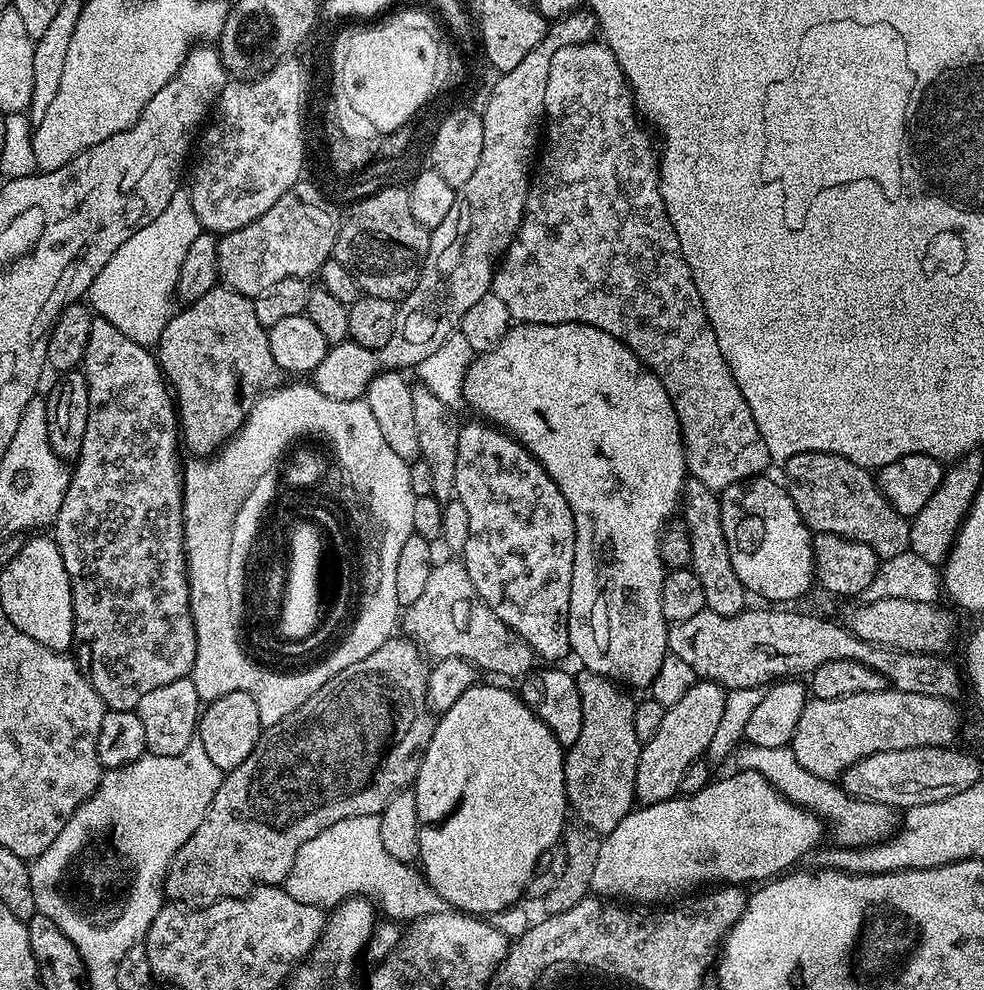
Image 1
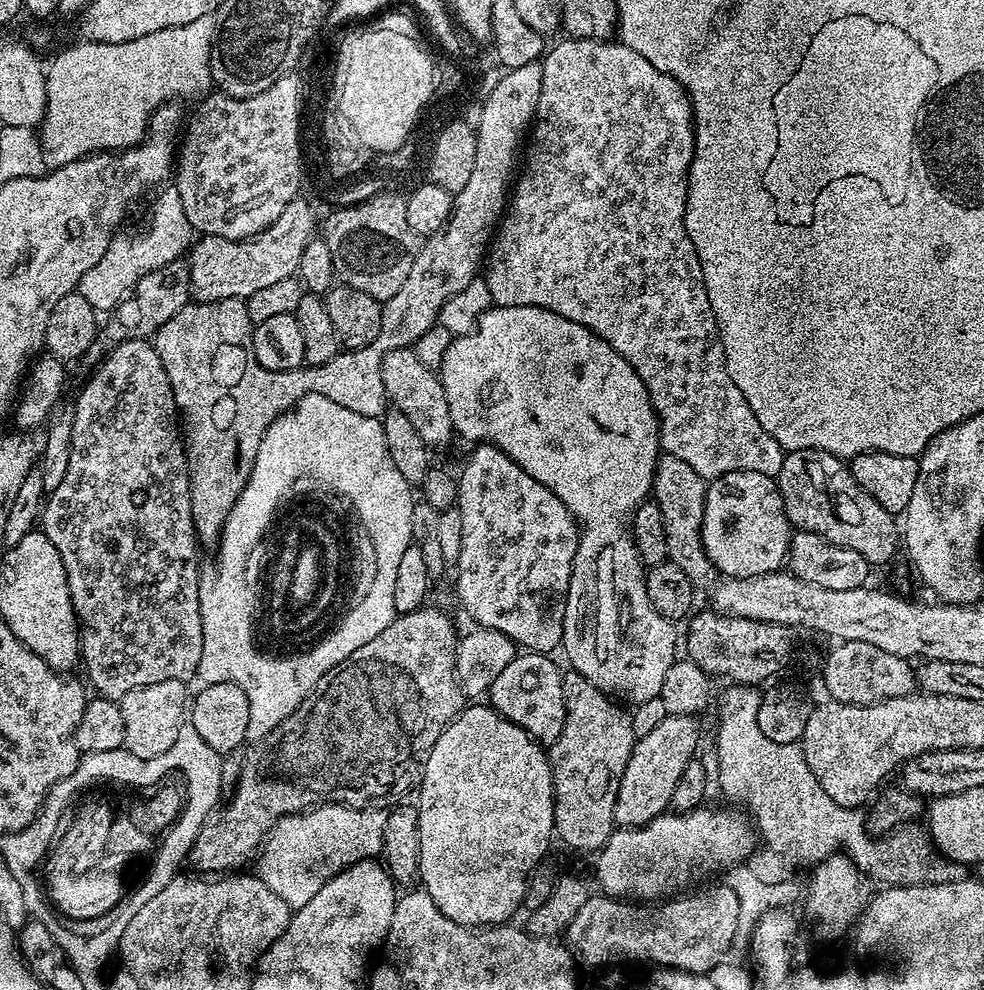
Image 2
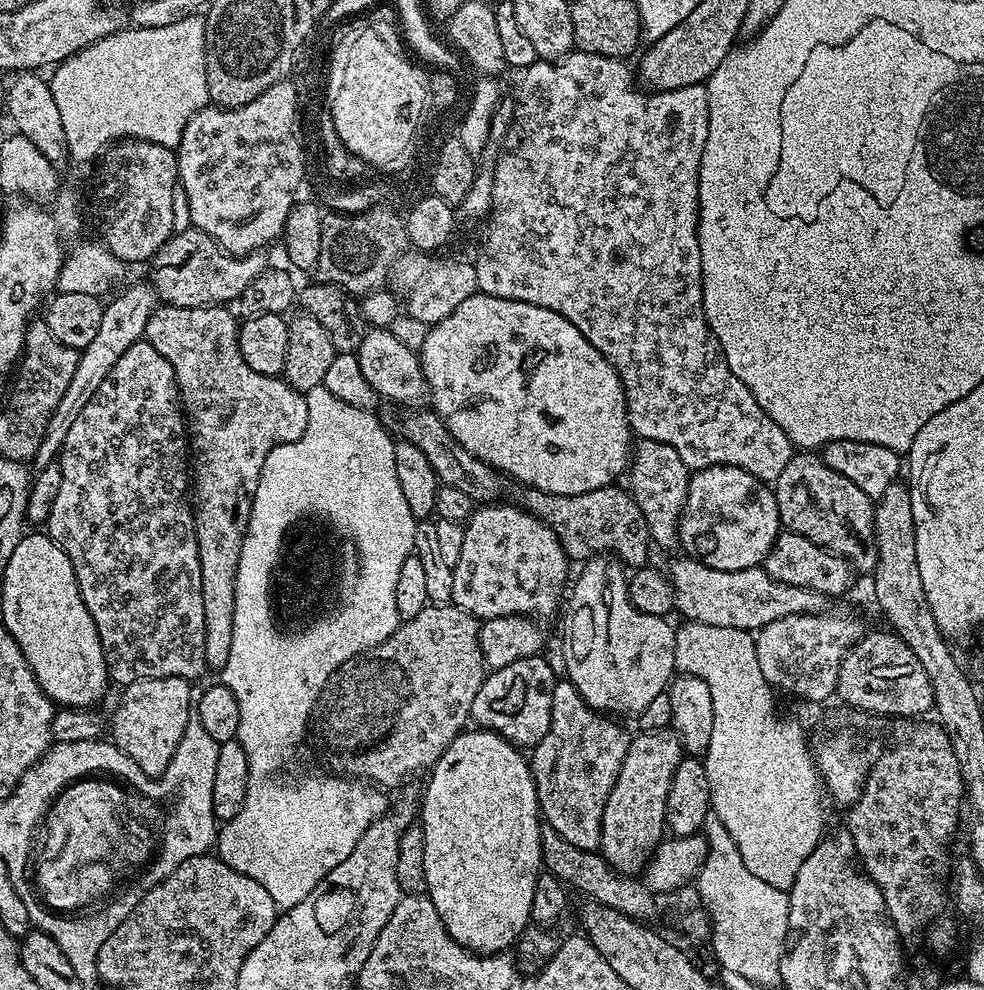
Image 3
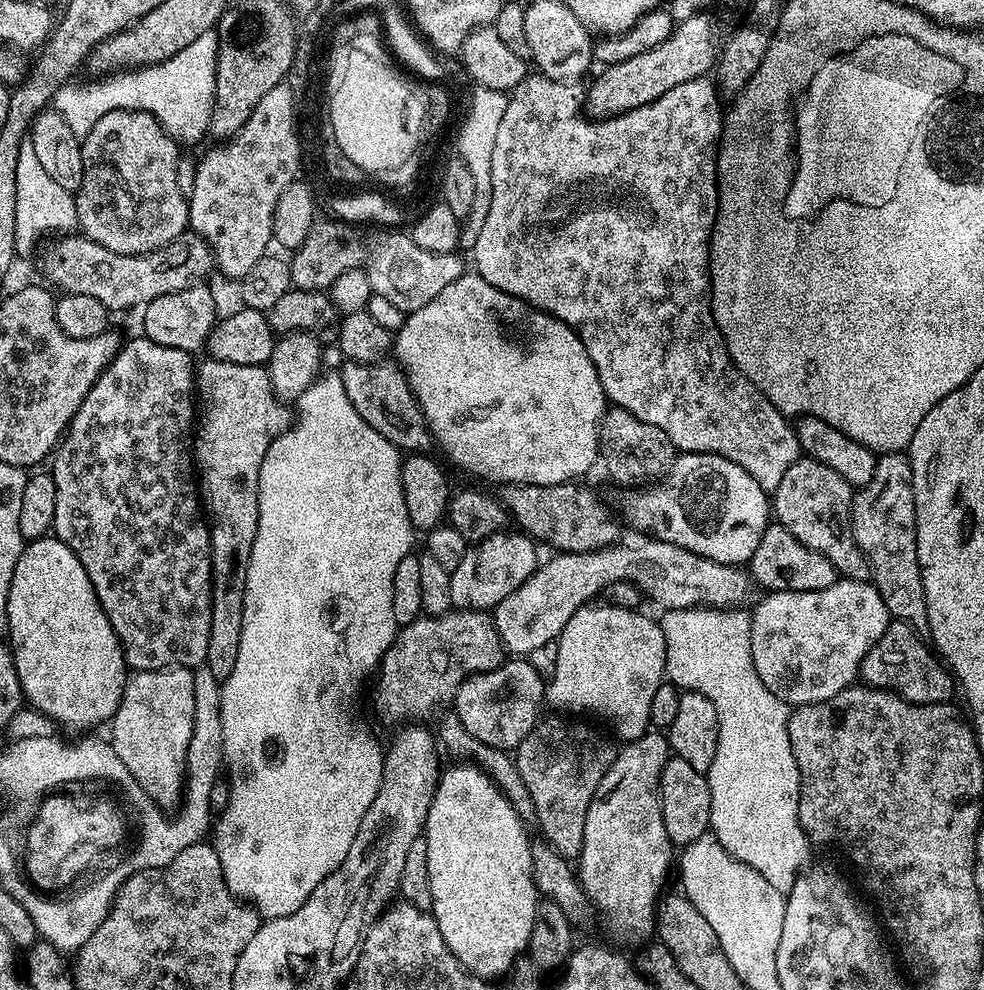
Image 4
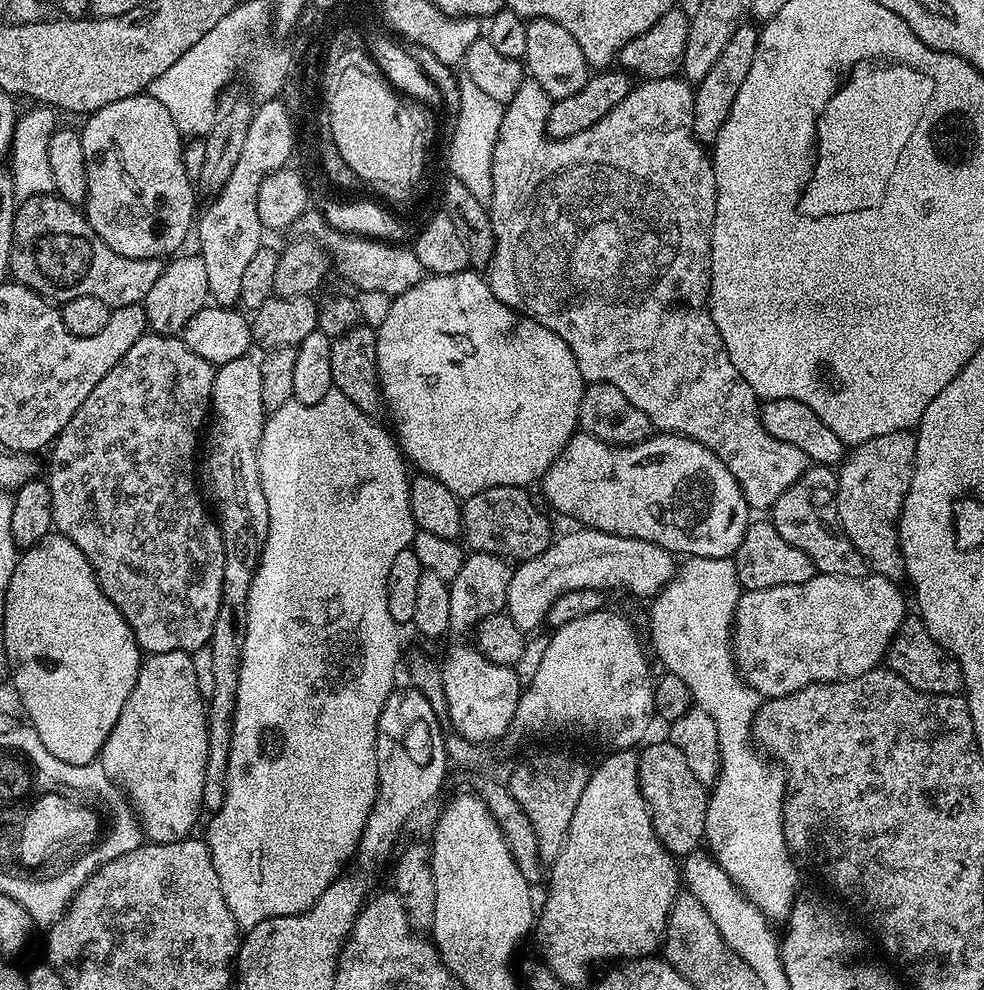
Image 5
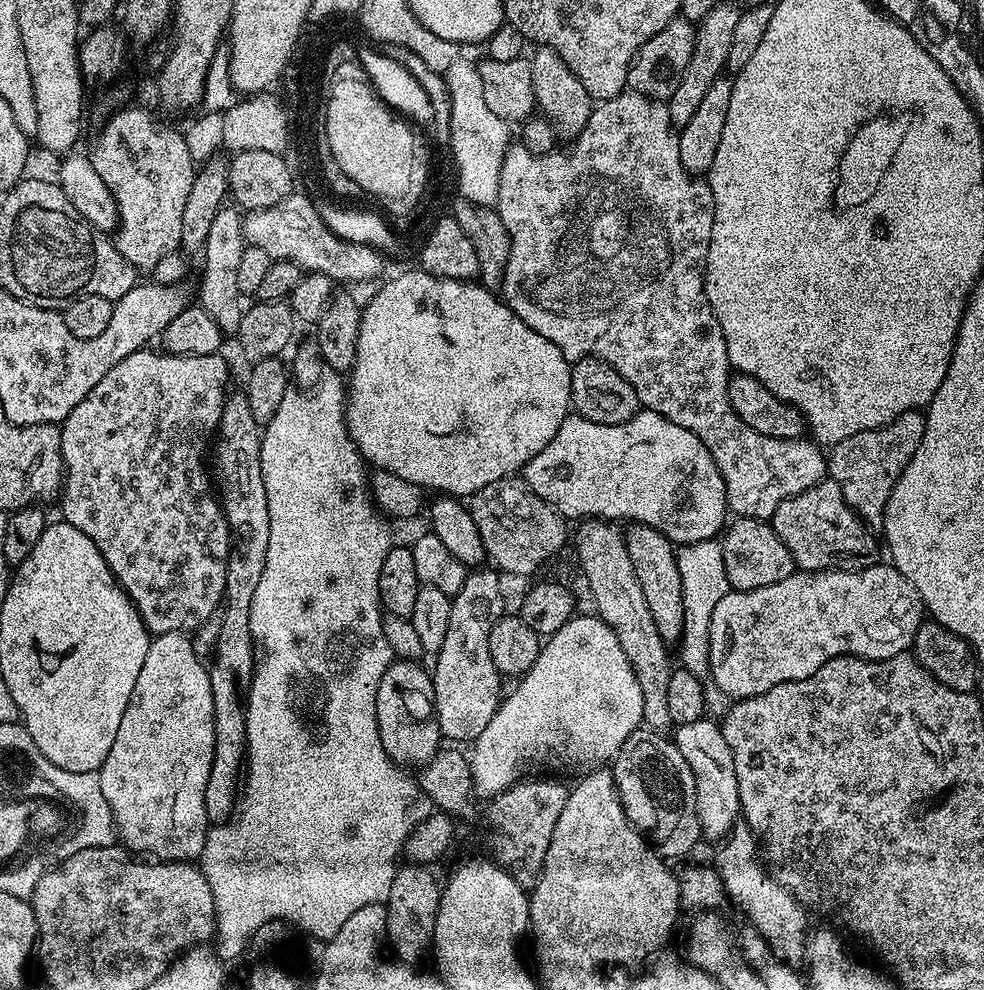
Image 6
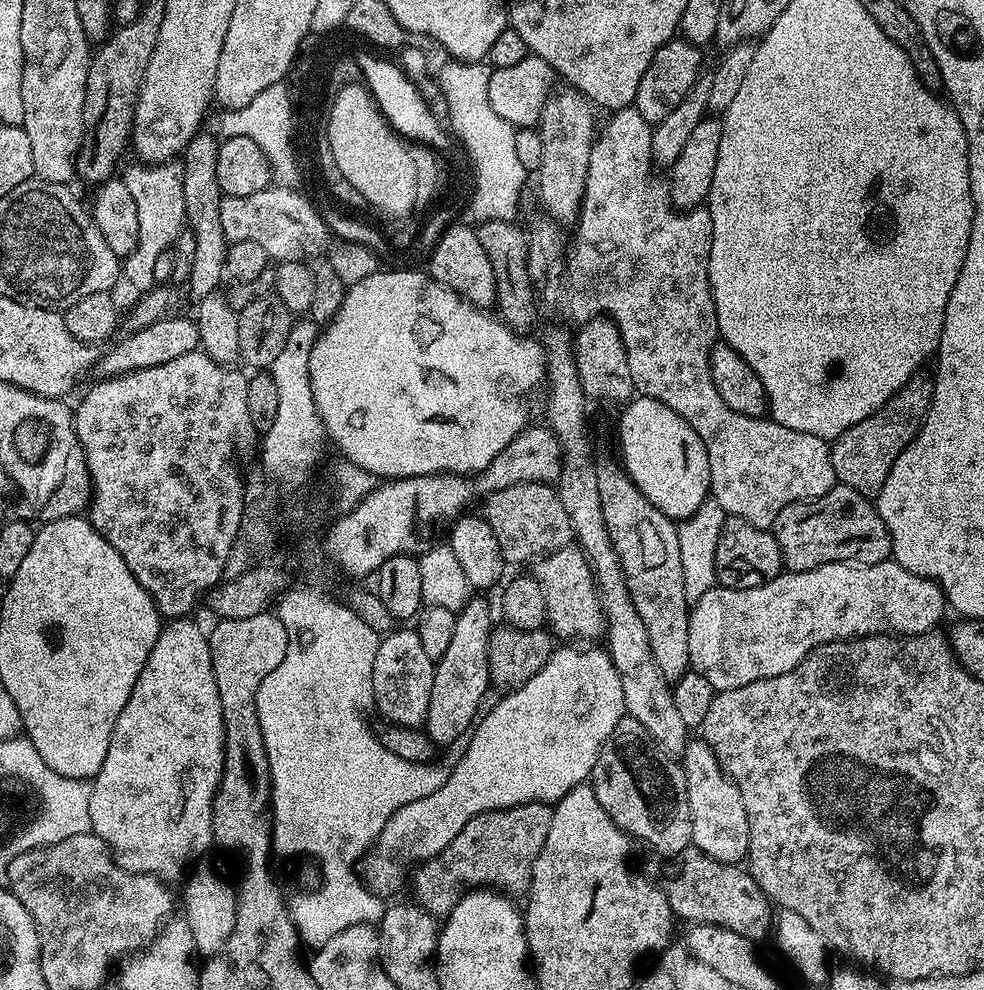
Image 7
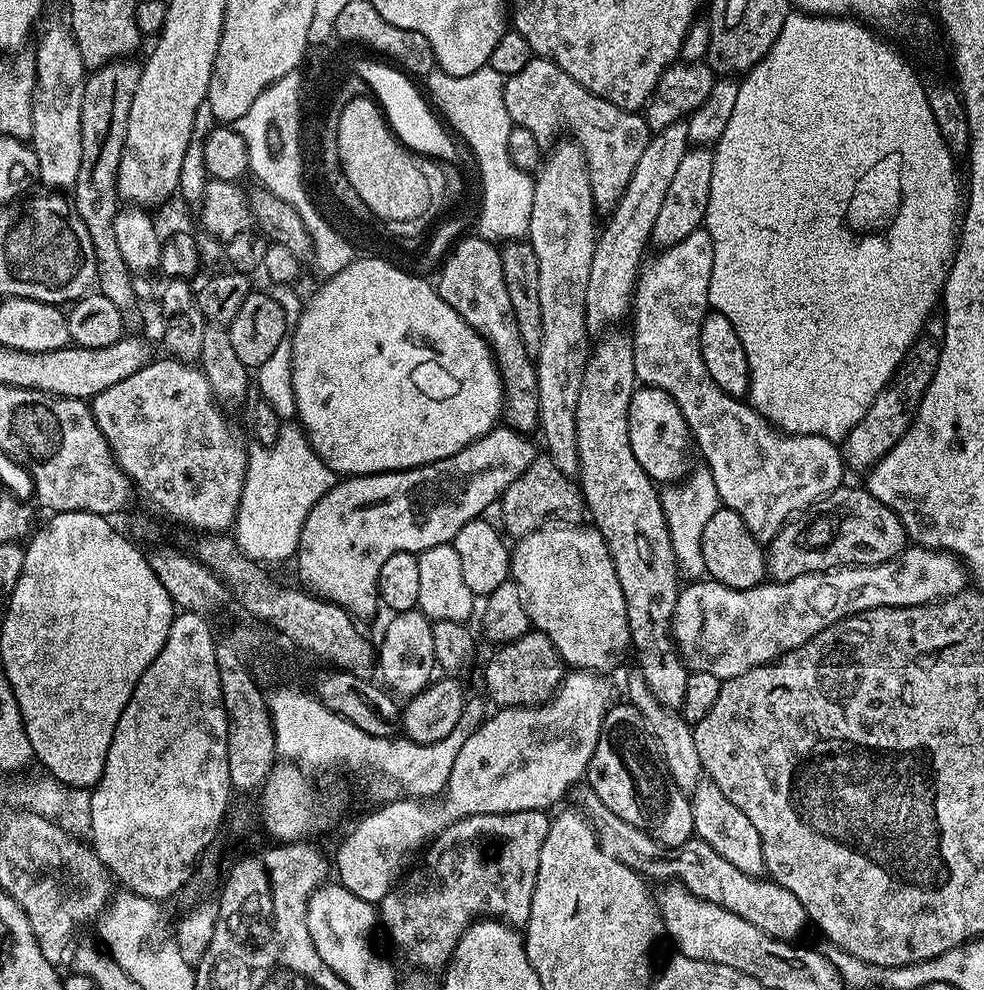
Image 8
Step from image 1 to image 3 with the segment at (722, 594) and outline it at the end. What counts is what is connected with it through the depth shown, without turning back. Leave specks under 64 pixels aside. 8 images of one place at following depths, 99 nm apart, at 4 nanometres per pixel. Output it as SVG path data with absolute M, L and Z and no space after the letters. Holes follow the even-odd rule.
M637 439L630 457L630 493L641 508L655 547L676 548L680 543L680 515L686 506L690 486L690 469L682 462L682 454L666 442Z

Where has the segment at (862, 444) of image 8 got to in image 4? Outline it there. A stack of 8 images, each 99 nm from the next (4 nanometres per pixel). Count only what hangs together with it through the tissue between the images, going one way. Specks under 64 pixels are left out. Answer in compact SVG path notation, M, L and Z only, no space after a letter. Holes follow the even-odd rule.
M886 452L877 459L874 478L852 498L852 537L868 557L871 583L882 594L889 617L905 620L911 628L928 627L926 598L916 549L916 503L912 489L912 461L904 452Z

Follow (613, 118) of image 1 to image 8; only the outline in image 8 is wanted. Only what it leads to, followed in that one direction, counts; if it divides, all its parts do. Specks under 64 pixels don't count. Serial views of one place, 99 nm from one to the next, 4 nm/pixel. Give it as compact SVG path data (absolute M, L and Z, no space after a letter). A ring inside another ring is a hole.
M701 226L682 238L682 242L657 253L649 264L647 261L640 268L630 305L630 316L633 317L630 335L637 381L644 386L666 390L666 394L678 402L678 410L682 410L682 418L686 418L691 439L695 447L696 444L700 447L704 455L703 463L714 478L719 503L734 510L734 514L746 522L746 530L750 530L756 541L767 546L789 520L811 509L817 500L823 500L834 489L841 487L843 480L840 479L846 475L841 449L821 436L789 436L773 428L751 404L741 402L735 396L727 396L716 385L714 378L710 378L700 349L702 322L710 311L708 291L710 270L714 266L714 246L710 242L708 229Z

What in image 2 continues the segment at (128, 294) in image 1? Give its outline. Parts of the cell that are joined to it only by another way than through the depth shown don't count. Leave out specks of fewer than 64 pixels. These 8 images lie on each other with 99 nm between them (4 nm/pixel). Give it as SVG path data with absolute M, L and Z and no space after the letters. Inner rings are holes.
M168 182L156 196L156 205L152 208L152 221L141 236L132 236L129 240L113 238L106 254L94 262L82 274L78 291L90 306L97 310L111 310L131 292L142 274L150 270L158 270L189 251L194 240L194 229L186 218L186 210L182 210L182 198L175 183Z

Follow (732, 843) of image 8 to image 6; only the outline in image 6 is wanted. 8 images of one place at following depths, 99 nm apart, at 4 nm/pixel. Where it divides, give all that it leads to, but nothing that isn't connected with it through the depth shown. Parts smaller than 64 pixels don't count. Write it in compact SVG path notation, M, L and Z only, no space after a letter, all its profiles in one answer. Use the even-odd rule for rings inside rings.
M705 718L679 725L675 732L675 746L682 758L686 758L686 766L690 766L690 774L694 774L696 779L698 822L703 839L723 841L742 816L734 758L730 754L730 746L726 746L723 727L715 719Z

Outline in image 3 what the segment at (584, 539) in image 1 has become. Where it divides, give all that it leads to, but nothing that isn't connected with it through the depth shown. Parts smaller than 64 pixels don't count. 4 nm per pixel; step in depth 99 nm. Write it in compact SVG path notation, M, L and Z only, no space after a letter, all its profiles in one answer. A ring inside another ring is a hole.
M477 294L466 298L466 302L462 302L462 306L454 310L454 314L450 314L450 318L442 318L442 322L429 327L425 344L419 348L418 355L428 383L431 407L444 420L446 430L470 454L476 455L505 477L513 476L514 479L521 480L524 486L548 491L550 494L576 495L598 490L599 487L615 485L620 480L619 476L629 471L630 457L634 451L634 433L628 424L628 403L624 401L624 387L620 376L616 372L616 367L594 346L590 346L582 330L578 330L574 322L562 318L562 314L510 298ZM608 554L594 556L583 568L584 573L577 578L576 585L574 580L570 588L572 609L568 612L568 625L564 628L564 636L568 639L568 652L572 656L564 660L568 667L566 679L596 711L615 714L617 717L635 717L642 710L646 710L646 705L653 698L658 698L658 694L665 692L674 679L676 628L668 625L669 621L665 617L640 613L631 604L628 598L629 577L624 574L625 569L619 559Z

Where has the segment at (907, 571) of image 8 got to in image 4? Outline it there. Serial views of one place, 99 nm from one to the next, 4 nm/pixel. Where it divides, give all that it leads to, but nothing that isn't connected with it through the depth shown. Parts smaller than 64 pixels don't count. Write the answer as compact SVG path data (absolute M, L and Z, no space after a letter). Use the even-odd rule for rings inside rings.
M837 579L834 586L826 586L826 590L810 590L809 592L768 592L765 600L750 612L752 625L750 626L750 650L754 658L754 670L758 670L758 678L766 682L766 686L789 706L802 704L817 704L823 700L834 698L844 688L853 687L854 681L860 675L860 663L866 658L869 650L882 638L882 634L888 628L890 617L886 602L882 602L882 594L876 589L875 584L863 580Z

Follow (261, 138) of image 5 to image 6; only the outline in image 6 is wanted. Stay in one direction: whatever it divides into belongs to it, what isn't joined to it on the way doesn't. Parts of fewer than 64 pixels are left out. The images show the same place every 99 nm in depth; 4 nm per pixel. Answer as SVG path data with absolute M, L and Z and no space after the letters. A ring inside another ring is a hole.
M232 206L221 207L210 225L209 237L206 238L202 251L204 273L200 276L200 288L198 284L198 304L206 310L206 314L210 314L210 318L214 318L214 322L218 322L220 331L224 334L239 333L244 317L245 305L240 304L242 294L238 290L238 262L242 259L245 247L241 213Z

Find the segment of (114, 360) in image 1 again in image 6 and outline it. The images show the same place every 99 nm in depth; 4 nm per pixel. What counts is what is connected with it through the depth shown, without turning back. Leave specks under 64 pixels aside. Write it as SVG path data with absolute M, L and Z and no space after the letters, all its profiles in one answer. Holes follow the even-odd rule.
M141 350L122 358L74 410L59 425L60 449L64 459L64 483L62 495L58 505L64 511L63 523L74 526L98 546L98 554L106 558L106 566L114 574L114 578L124 589L133 606L138 610L142 622L147 626L149 633L161 636L171 632L191 633L199 624L206 622L210 614L214 614L221 607L226 586L226 566L228 565L228 549L230 537L228 523L224 511L220 508L219 499L214 495L214 484L210 479L209 469L206 467L204 451L209 451L210 441L217 435L222 418L222 410L226 399L224 387L228 384L228 364L223 360L223 355L215 356L175 356L163 350Z

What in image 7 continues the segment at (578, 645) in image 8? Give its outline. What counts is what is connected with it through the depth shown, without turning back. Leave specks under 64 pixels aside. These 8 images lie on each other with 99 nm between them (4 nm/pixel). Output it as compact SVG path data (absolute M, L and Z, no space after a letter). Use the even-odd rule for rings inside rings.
M567 546L562 549L559 549L556 552L552 552L547 556L537 559L535 561L534 567L534 575L536 577L537 582L542 586L542 594L546 598L546 610L548 611L546 617L547 627L550 629L551 635L553 637L559 638L561 636L561 641L564 642L592 642L596 635L603 633L605 631L604 627L604 609L600 606L600 595L598 594L598 590L596 589L596 579L592 577L592 568L588 564L588 559L584 557L583 552L580 551L579 547L576 546Z

